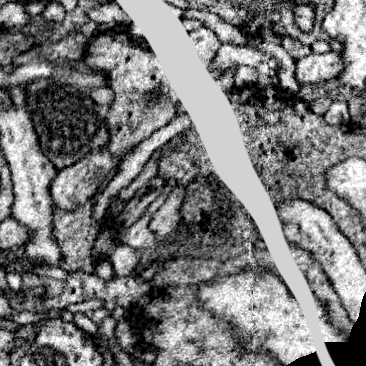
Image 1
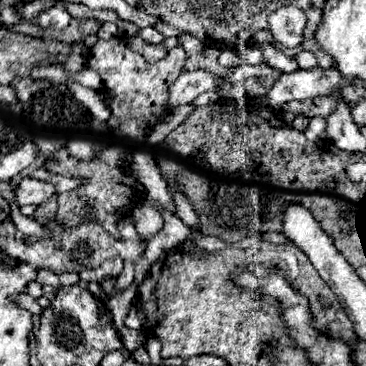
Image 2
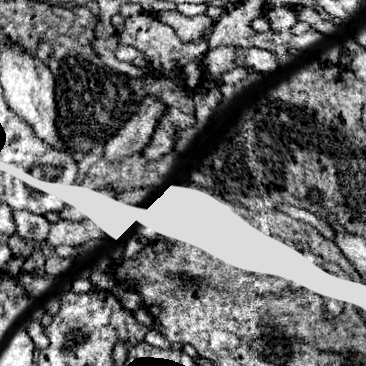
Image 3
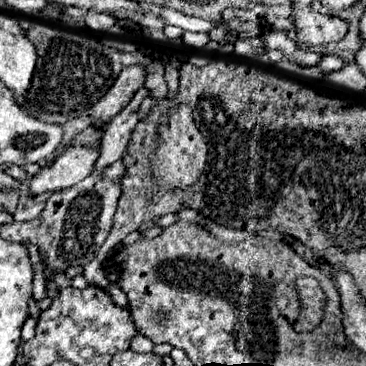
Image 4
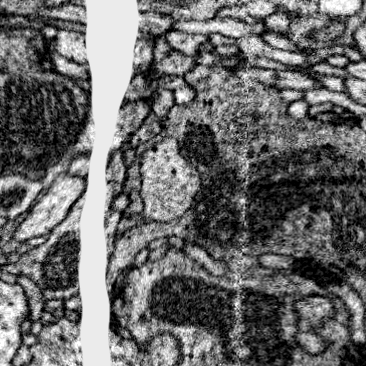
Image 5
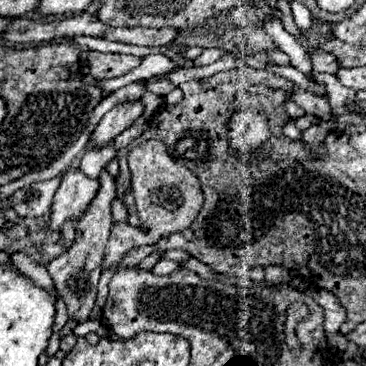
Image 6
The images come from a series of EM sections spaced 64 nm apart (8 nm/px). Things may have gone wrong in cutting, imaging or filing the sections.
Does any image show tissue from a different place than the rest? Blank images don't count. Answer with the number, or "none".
none

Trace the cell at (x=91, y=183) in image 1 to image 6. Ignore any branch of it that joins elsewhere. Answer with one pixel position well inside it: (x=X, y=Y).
(x=121, y=117)

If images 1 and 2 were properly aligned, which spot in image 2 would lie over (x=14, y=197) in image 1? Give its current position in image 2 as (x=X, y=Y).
(x=26, y=152)

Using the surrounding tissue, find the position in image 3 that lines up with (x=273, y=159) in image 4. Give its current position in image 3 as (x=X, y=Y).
(x=271, y=123)

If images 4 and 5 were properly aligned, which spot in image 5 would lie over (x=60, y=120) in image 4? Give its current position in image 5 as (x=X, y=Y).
(x=38, y=169)

